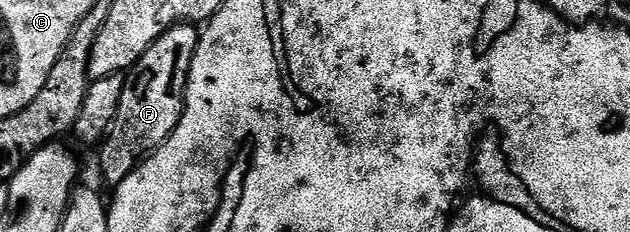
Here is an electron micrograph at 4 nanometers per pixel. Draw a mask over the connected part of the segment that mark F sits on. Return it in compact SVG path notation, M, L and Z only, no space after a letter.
M178 24L172 26L163 36L143 52L143 56L133 65L133 69L128 71L123 88L123 96L119 100L117 115L113 121L113 126L105 135L105 141L100 143L101 150L101 174L110 182L110 187L115 188L139 163L148 158L153 151L159 149L164 142L175 132L179 120L185 111L185 89L189 83L189 73L191 72L191 60L197 51L197 40L199 30L193 24Z

